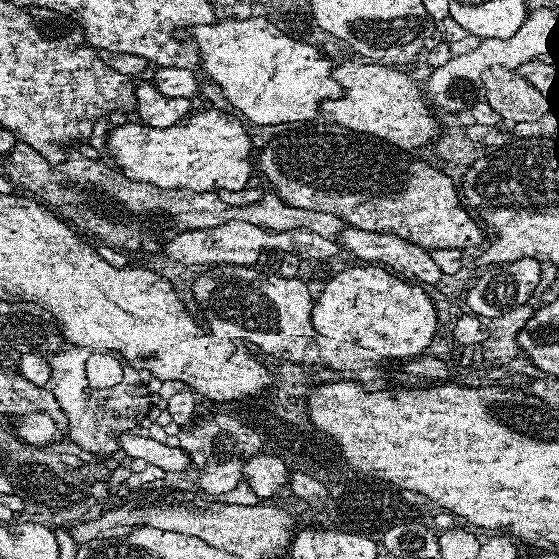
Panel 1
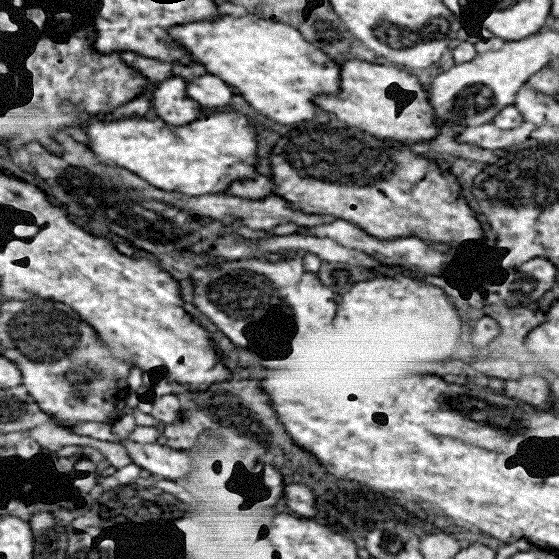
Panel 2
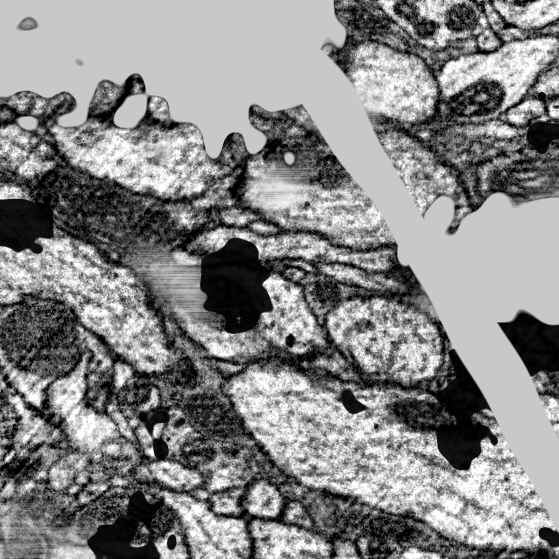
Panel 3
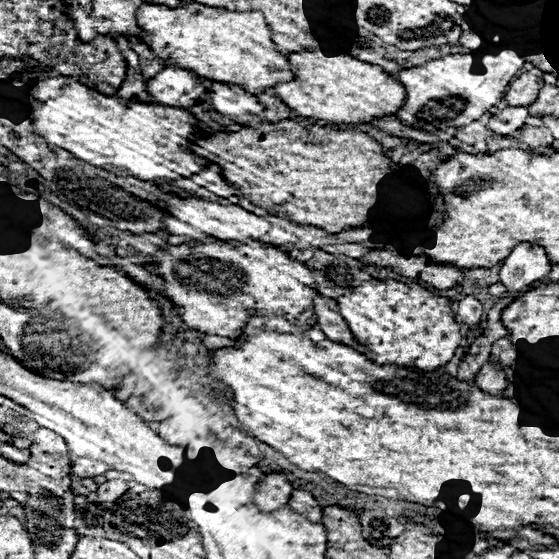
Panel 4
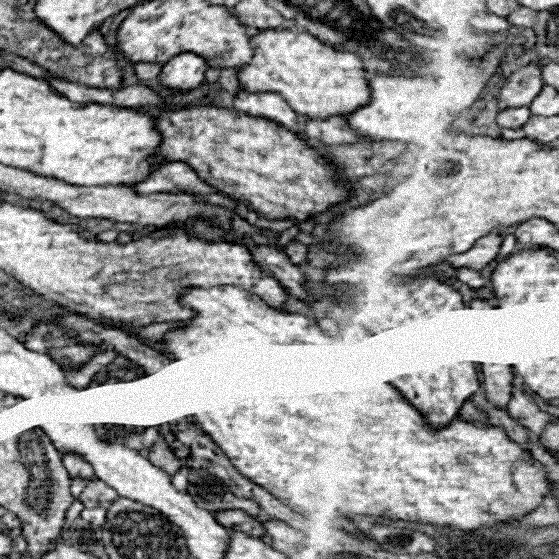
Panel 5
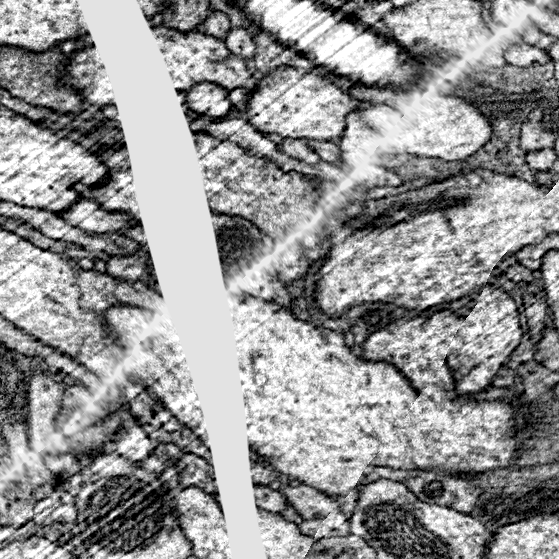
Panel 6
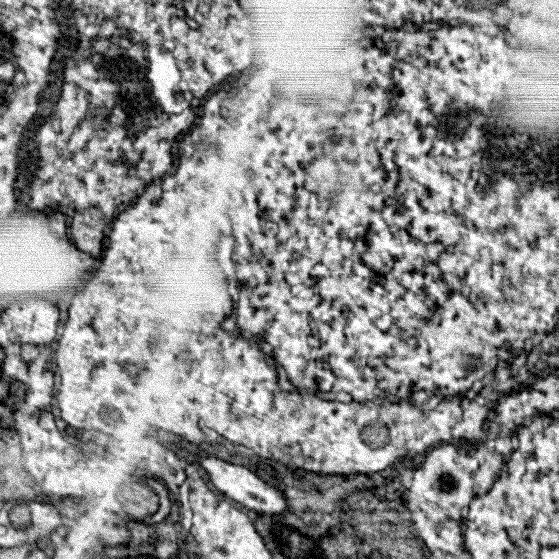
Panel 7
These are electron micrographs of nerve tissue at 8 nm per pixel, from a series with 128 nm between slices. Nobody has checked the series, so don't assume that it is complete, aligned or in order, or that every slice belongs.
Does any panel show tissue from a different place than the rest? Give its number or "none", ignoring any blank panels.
7

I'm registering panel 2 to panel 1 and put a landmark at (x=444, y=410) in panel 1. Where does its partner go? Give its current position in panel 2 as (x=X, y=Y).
(x=427, y=409)

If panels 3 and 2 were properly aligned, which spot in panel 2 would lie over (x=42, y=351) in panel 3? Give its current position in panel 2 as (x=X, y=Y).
(x=49, y=346)

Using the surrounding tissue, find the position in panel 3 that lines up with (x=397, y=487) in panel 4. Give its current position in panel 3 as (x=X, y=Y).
(x=392, y=505)

